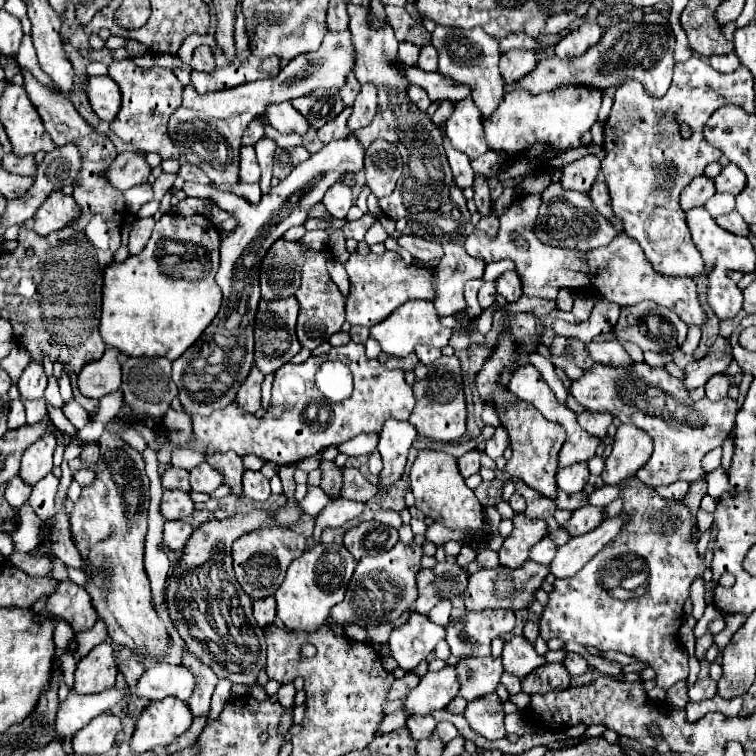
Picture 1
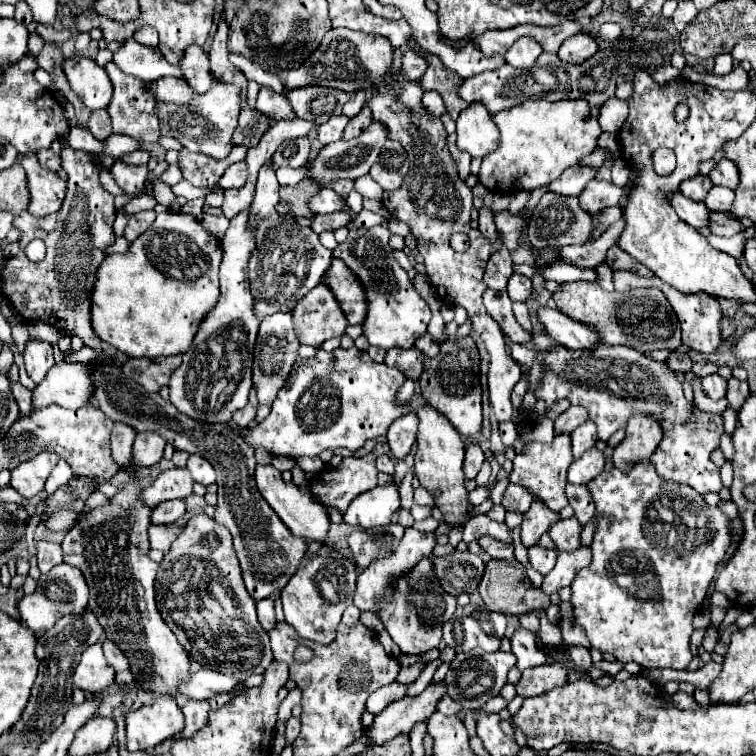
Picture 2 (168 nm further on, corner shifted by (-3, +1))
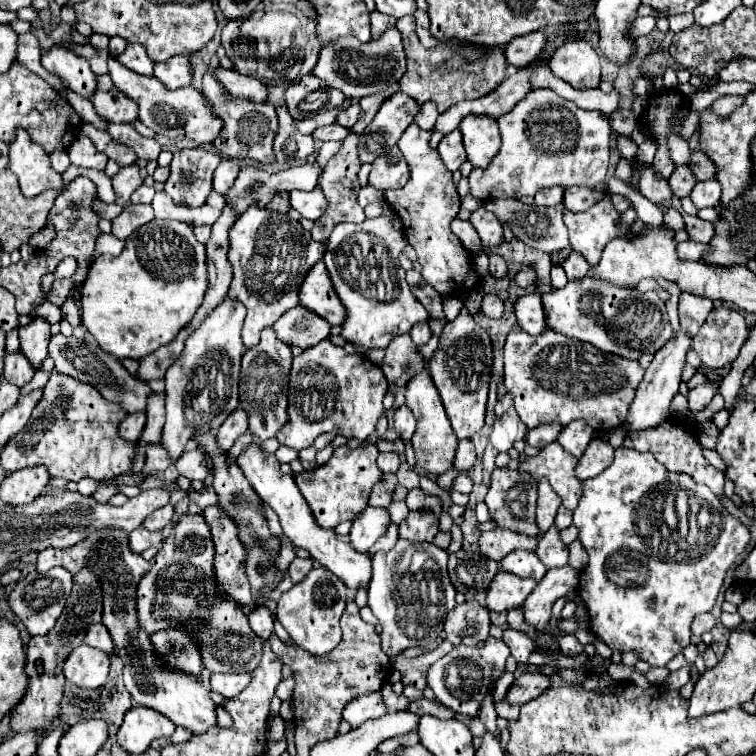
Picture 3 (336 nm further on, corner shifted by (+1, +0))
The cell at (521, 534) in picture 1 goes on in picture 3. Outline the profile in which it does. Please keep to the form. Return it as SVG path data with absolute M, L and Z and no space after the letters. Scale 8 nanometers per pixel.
M540 480L538 502L536 502L536 524L540 524L542 534L554 524L558 508L560 508L560 498L554 494L554 490L546 480Z

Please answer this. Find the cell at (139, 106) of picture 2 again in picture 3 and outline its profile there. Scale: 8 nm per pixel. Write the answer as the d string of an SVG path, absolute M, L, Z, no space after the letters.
M108 74L98 76L98 88L90 100L100 116L114 124L134 124L138 120L136 102L120 92Z

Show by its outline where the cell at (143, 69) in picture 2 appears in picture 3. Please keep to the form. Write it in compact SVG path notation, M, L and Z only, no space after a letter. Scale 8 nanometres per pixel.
M130 44L122 54L116 56L116 60L120 60L120 64L124 64L126 68L130 68L136 74L142 74L142 76L154 74L152 72L154 62L148 56L148 52L144 52L144 46L140 46L140 44Z

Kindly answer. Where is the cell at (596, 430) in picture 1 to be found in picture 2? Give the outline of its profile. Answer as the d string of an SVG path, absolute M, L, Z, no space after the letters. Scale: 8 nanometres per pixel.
M570 407L564 413L560 413L554 421L554 433L570 433L574 431L578 425L582 425L584 421L588 421L588 413L584 411L584 407Z

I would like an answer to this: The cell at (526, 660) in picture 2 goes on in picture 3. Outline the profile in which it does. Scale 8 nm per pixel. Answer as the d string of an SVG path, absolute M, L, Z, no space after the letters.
M504 630L504 636L502 636L502 642L510 648L510 654L514 656L514 660L520 664L520 666L528 666L530 662L530 656L534 654L534 640L522 632L516 632L516 630Z

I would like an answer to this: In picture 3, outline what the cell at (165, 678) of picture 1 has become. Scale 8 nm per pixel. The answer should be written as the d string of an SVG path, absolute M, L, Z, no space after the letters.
M212 674L210 676L210 688L212 692L218 692L222 696L238 696L250 682L250 674Z

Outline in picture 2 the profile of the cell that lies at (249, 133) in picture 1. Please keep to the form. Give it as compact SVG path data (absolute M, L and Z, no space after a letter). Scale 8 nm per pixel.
M232 147L232 153L220 161L204 153L192 153L188 149L180 149L178 167L182 171L182 177L194 187L212 187L218 183L228 165L244 159L246 151L248 151L246 147Z

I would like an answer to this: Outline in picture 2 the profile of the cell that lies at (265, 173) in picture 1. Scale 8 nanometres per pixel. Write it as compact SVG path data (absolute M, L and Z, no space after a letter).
M272 167L260 169L258 185L256 185L256 195L252 199L250 219L248 219L248 227L254 231L254 237L256 237L256 247L254 247L254 251L250 255L250 261L248 261L248 279L250 279L250 293L254 297L254 315L260 321L266 315L272 315L272 313L288 313L288 311L292 311L292 307L312 287L316 287L322 281L322 275L330 267L330 261L332 261L332 251L326 249L320 243L318 235L310 227L300 227L298 223L284 223L282 221L282 217L276 211L276 205L278 205L278 189L280 189L280 185L276 181L274 169Z

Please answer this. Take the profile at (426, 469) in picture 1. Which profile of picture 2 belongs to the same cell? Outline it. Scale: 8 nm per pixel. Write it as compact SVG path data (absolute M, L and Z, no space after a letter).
M422 405L416 411L420 425L418 425L418 451L414 455L414 467L416 475L420 479L420 485L426 487L434 501L436 507L444 513L444 519L448 523L460 525L466 519L468 511L468 491L464 489L464 473L462 473L462 461L464 461L464 443L460 439L460 433L448 423L448 419L436 411L430 405Z

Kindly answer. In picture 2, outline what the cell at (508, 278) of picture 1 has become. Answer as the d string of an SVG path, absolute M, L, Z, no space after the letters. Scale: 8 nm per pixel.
M514 273L508 281L508 295L512 301L526 301L532 293L532 281L520 273Z

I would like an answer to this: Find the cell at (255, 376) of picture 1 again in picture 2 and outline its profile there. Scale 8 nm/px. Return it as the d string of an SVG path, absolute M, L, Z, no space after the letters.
M252 391L248 405L246 405L244 409L236 411L234 417L232 417L232 421L234 421L240 429L242 429L242 427L248 427L248 423L256 417L256 409L258 409L258 399L256 399L256 391Z

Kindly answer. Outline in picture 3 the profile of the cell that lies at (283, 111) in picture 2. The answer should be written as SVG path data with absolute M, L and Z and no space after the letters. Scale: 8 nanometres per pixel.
M218 68L216 78L224 84L224 88L232 96L242 96L242 98L246 98L250 102L260 102L260 104L264 104L268 100L266 84L260 84L260 80L256 80L254 76L240 76L234 70Z

